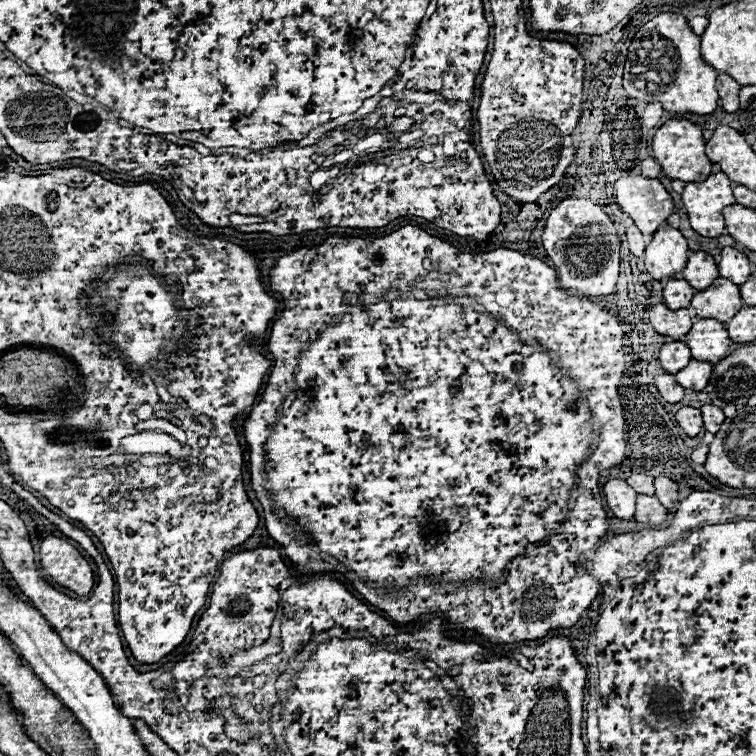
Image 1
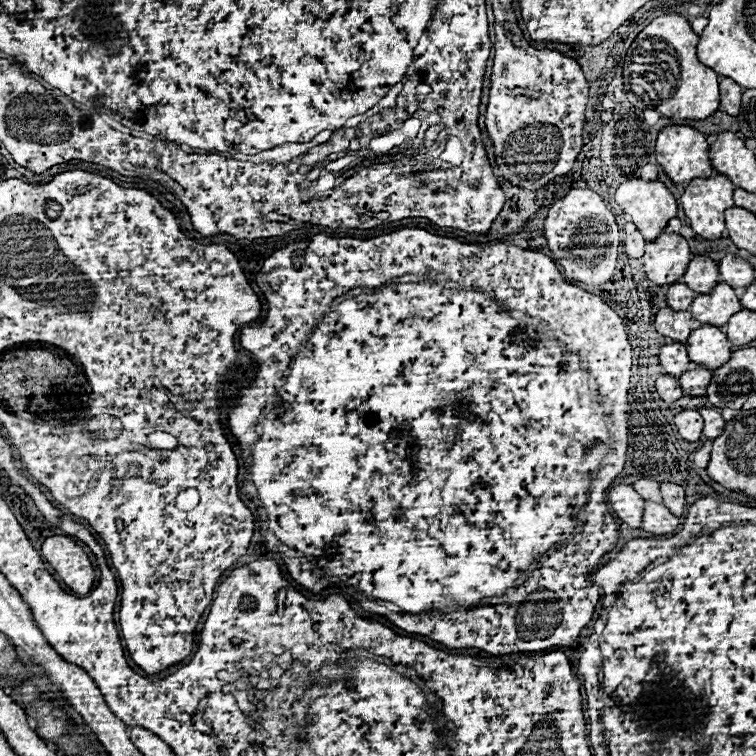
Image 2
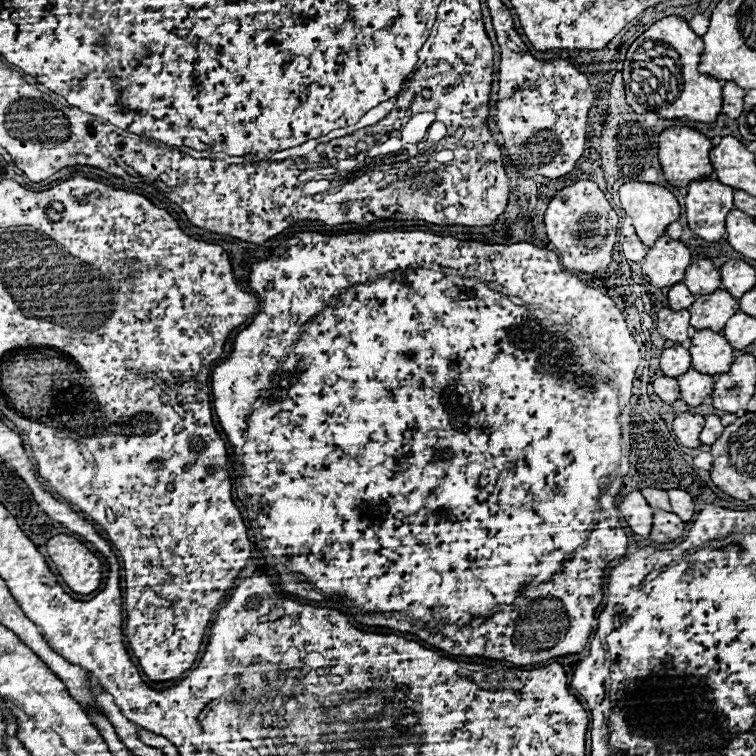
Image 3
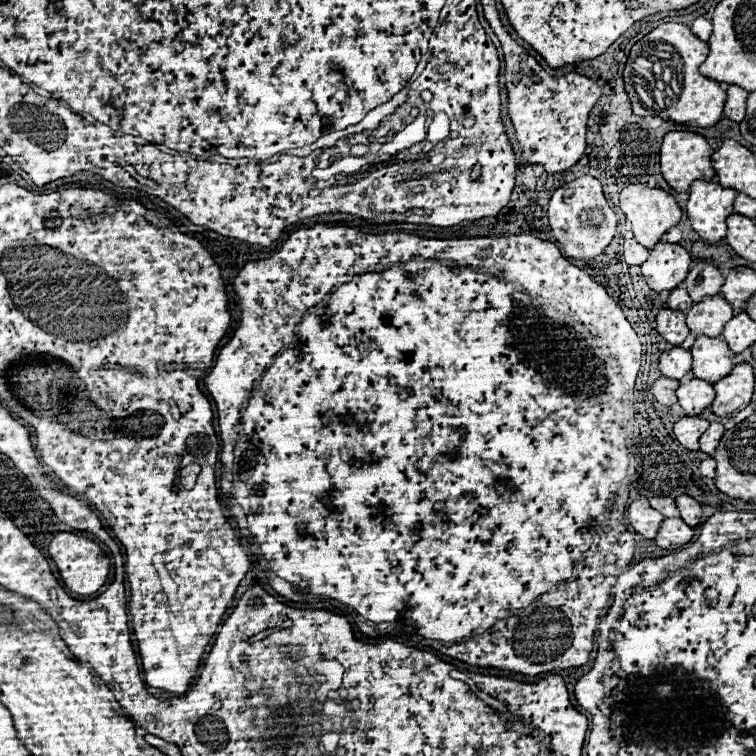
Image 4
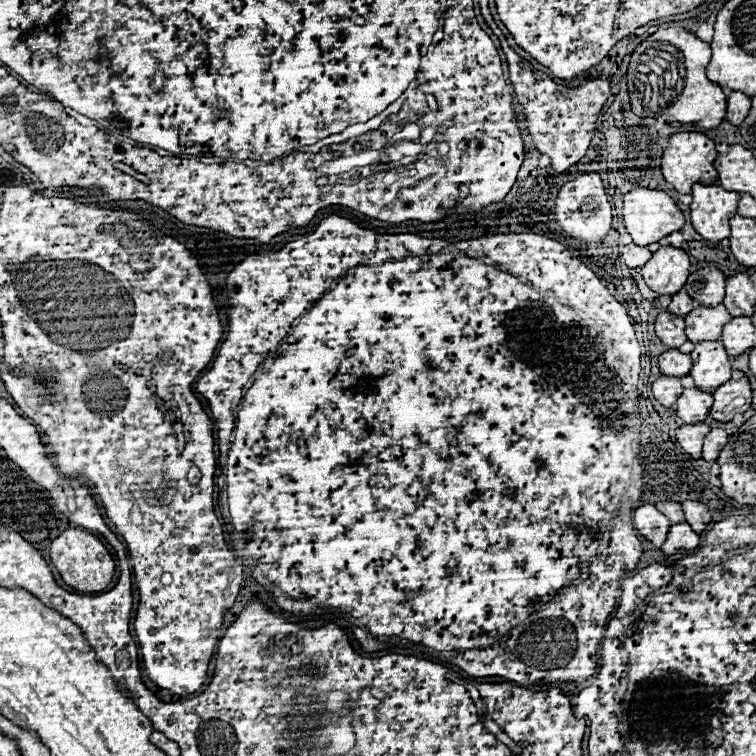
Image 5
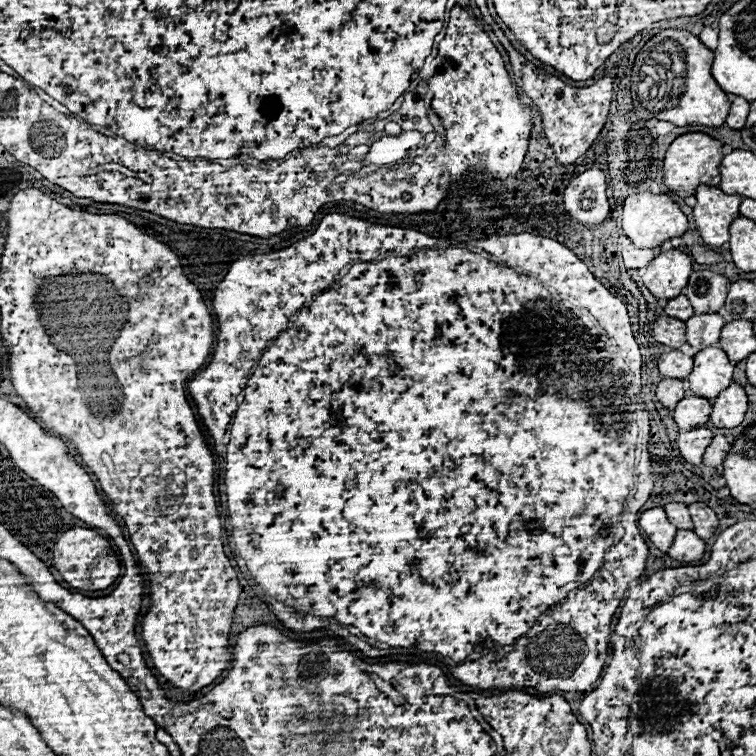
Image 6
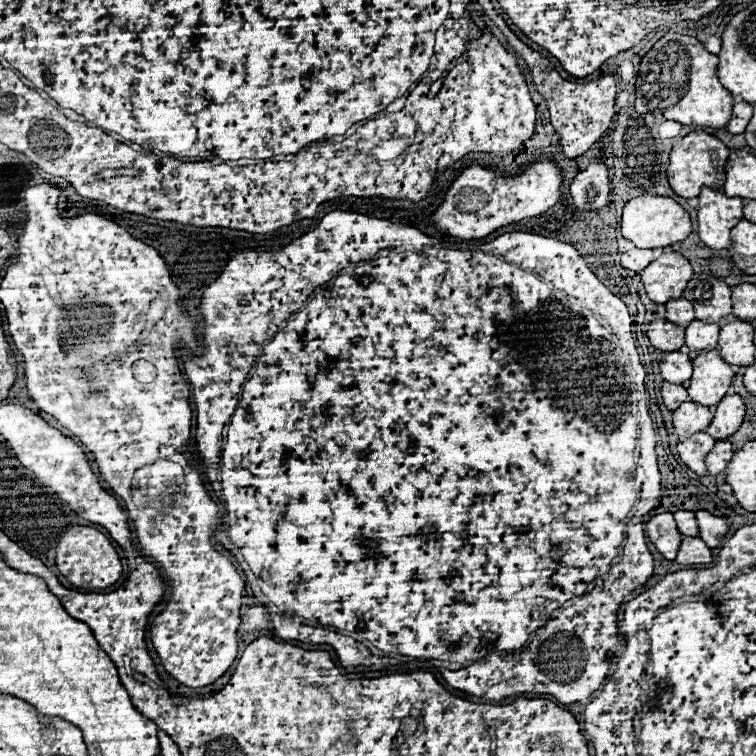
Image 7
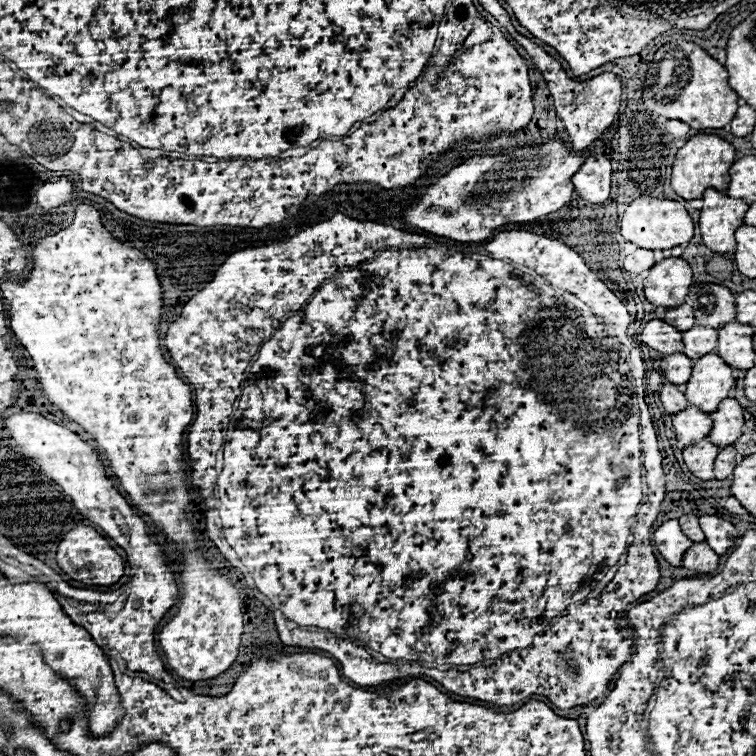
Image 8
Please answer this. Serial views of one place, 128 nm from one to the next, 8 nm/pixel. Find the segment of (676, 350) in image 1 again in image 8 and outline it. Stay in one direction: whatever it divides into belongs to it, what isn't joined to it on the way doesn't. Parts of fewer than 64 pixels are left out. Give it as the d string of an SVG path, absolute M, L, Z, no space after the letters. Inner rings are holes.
M676 352L676 354L670 354L670 356L664 356L662 358L662 364L660 364L666 380L670 384L686 384L690 374L692 374L692 360L682 354L682 352Z

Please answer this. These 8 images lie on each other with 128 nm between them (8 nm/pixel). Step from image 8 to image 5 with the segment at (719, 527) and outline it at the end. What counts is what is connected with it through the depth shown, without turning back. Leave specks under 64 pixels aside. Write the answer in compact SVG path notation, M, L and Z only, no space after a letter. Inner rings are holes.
M684 500L682 510L686 514L686 522L690 522L692 530L698 532L698 534L704 532L706 526L710 524L710 520L712 520L712 514L710 514L708 506L698 502L698 500Z

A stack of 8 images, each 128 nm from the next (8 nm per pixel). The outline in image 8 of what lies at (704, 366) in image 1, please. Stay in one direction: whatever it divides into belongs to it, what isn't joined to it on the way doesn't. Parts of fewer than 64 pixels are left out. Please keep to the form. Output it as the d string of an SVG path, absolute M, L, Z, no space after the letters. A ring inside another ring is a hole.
M688 406L686 410L674 414L672 424L674 424L676 438L678 438L678 448L686 448L708 436L712 418L706 412L694 406Z

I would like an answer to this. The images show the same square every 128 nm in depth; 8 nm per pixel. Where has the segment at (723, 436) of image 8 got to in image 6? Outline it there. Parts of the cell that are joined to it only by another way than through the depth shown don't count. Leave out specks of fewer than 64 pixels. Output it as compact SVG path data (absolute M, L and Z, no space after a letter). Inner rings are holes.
M732 382L714 398L714 412L710 414L710 420L716 428L734 428L744 420L747 410L748 396L744 388Z

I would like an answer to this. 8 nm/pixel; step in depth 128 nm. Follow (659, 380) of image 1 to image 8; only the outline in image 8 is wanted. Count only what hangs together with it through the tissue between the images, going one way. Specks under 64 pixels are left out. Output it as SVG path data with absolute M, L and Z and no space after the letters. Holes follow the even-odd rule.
M664 384L660 398L662 398L662 404L668 414L676 414L688 406L686 396L678 390L678 386L672 386L672 384Z

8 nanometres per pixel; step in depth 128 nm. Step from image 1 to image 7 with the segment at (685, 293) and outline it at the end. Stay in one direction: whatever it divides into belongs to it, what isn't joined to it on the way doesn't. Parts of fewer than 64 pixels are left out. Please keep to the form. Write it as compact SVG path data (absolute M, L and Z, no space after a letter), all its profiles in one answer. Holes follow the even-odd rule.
M676 298L666 302L666 320L678 324L678 326L688 326L694 320L694 308L688 300Z

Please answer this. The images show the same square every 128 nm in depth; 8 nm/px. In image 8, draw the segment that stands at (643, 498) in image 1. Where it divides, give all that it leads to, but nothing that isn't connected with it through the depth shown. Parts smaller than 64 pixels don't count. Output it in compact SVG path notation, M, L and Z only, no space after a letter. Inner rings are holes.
M694 542L690 546L690 550L684 552L682 558L682 566L696 570L698 574L710 574L712 570L718 568L718 554L714 554L714 550L710 550L710 546L706 546L706 542Z

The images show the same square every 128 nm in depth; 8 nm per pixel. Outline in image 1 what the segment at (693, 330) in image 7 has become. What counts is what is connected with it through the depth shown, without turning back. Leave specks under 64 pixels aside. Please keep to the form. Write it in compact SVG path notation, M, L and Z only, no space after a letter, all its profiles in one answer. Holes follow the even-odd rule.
M716 278L710 288L694 294L690 306L700 318L728 322L744 306L744 302L740 298L740 286L732 284L728 278Z

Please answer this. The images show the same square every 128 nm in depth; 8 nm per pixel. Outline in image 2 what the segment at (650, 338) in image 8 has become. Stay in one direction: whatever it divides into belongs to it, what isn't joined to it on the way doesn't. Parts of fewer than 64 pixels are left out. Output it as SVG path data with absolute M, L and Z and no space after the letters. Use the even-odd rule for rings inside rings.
M660 308L658 314L656 314L656 320L654 320L656 330L662 336L672 338L674 342L686 342L686 338L692 332L690 324L692 324L692 316L690 316L688 310L674 312L670 308Z

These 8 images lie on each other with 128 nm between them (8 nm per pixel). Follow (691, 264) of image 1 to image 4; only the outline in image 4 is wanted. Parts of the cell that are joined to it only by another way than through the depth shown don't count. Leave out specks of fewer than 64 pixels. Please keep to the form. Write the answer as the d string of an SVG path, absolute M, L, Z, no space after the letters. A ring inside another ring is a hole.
M698 262L692 266L684 280L684 288L692 296L694 302L700 302L706 296L716 296L724 284L724 276L714 264Z

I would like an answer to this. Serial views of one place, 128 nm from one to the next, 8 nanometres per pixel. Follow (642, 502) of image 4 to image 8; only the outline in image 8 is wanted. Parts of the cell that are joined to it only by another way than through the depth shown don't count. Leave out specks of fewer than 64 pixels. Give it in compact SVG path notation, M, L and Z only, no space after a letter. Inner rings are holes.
M666 520L656 528L654 544L666 562L672 566L682 566L682 554L690 548L692 542L682 534L678 520Z

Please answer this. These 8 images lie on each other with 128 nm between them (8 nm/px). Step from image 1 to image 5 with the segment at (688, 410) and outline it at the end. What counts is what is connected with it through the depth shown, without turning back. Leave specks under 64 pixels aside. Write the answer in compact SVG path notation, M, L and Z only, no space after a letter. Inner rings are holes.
M684 424L676 430L676 440L694 458L702 456L702 440L710 432L708 424Z

